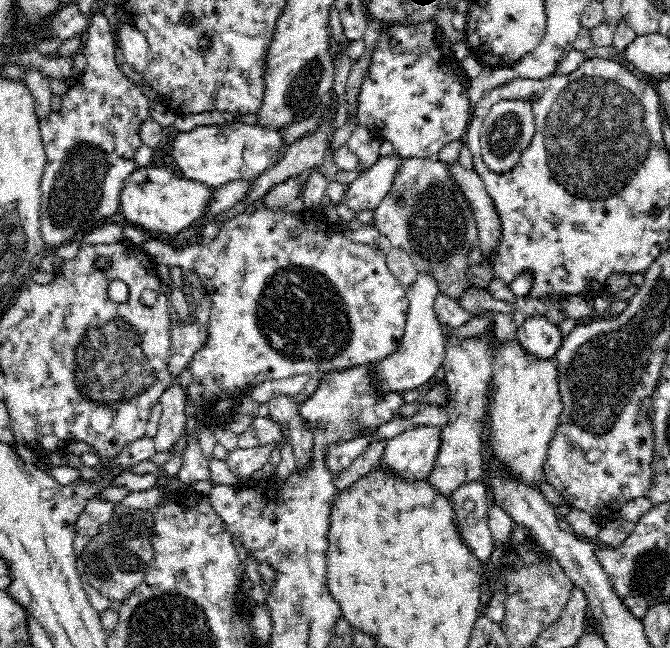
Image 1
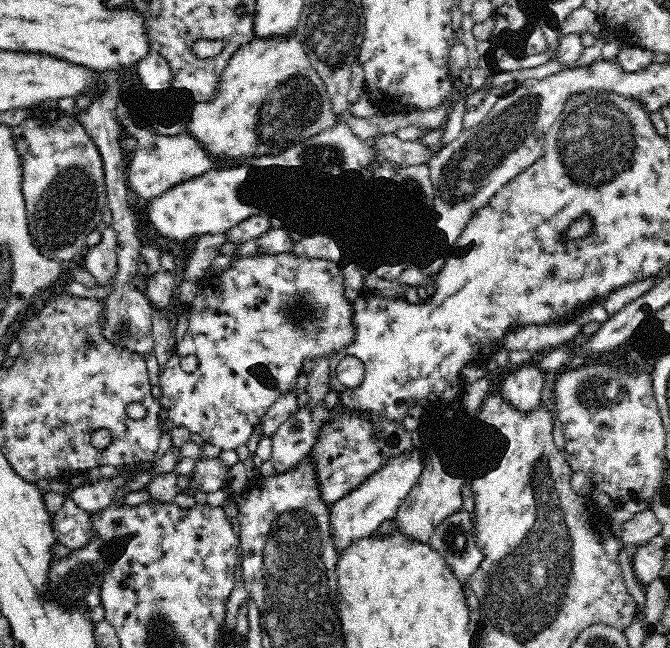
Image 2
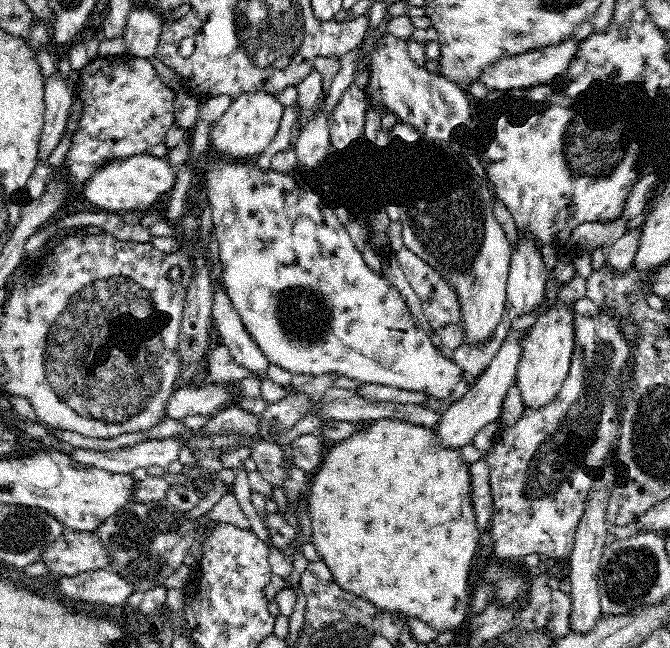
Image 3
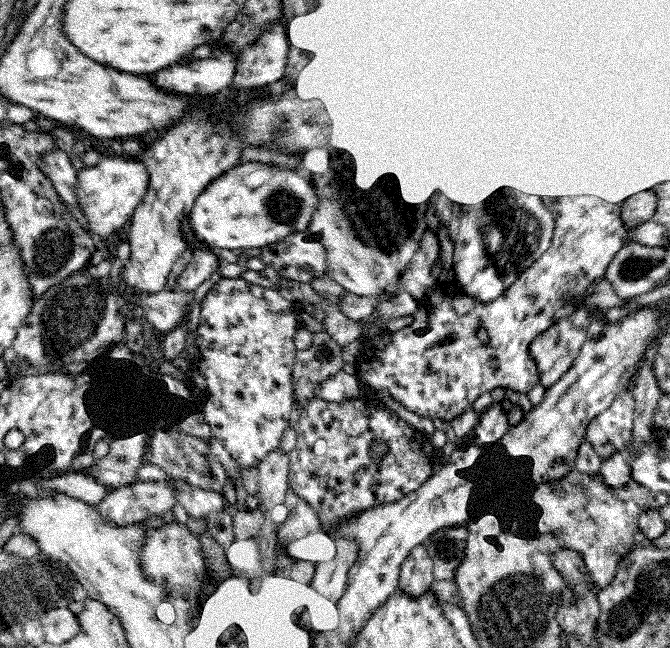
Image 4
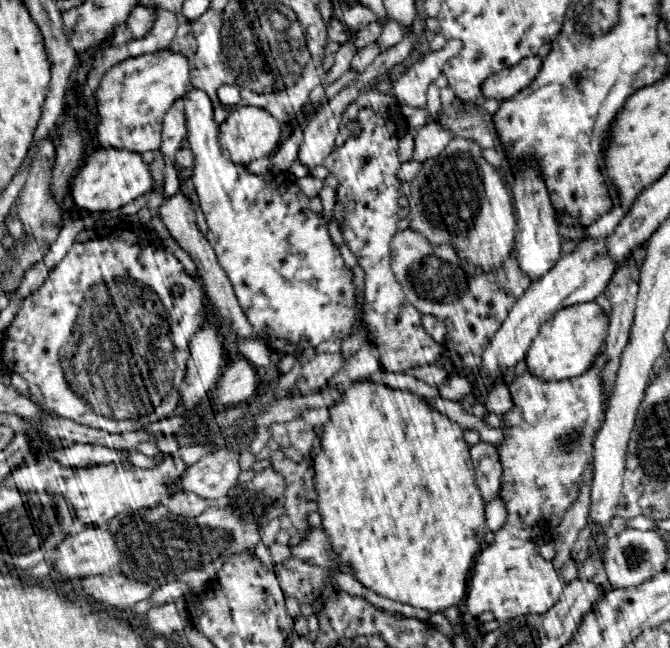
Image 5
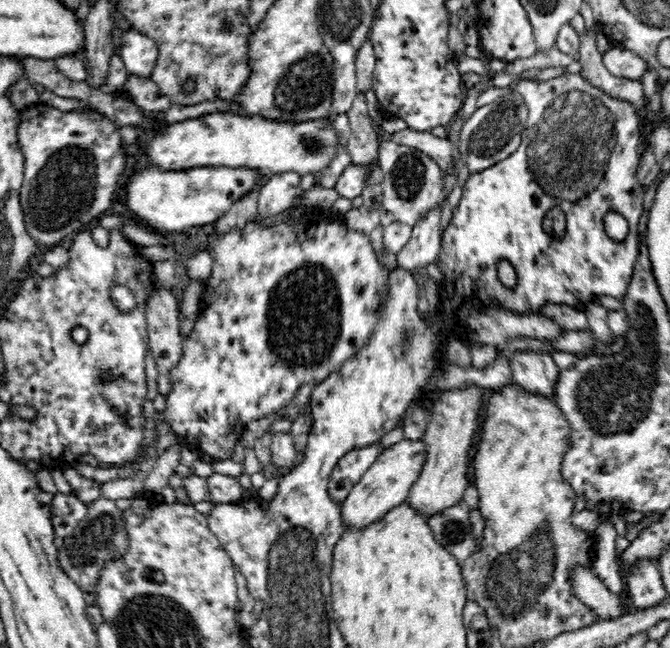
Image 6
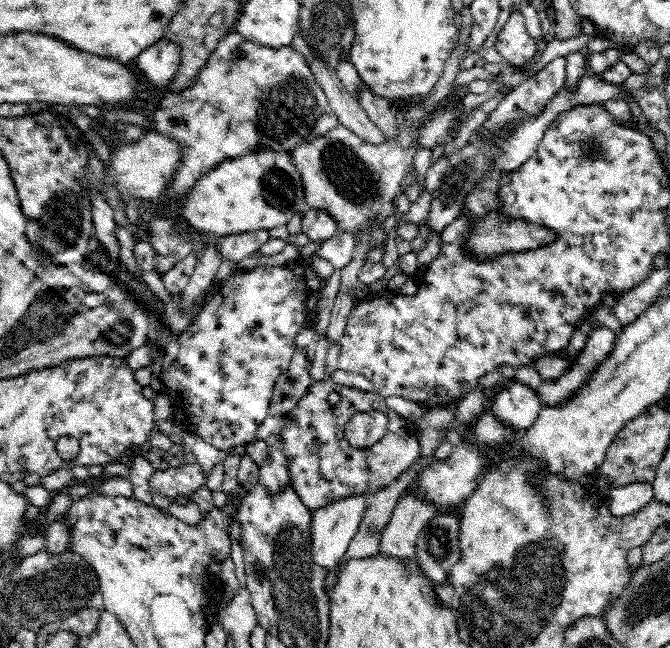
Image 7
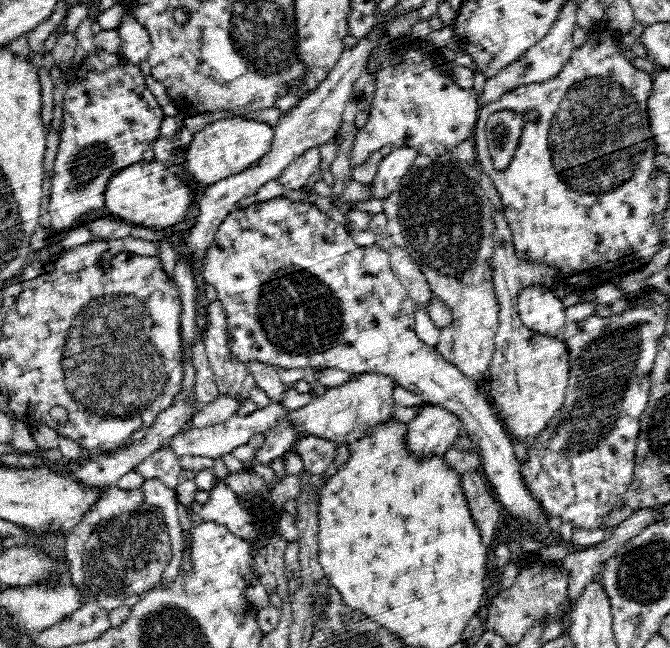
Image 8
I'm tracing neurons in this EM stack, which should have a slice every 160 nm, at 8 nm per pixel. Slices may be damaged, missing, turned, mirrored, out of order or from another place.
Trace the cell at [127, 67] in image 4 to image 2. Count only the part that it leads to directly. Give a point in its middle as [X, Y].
[21, 9]

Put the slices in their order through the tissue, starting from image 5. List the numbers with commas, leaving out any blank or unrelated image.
5, 3, 8, 1, 6, 2, 7, 4

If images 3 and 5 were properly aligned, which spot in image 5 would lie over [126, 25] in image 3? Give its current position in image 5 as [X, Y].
[123, 21]

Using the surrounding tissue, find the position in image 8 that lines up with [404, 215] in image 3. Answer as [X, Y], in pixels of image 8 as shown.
[399, 212]

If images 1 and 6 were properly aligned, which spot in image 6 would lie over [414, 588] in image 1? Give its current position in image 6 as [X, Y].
[407, 588]

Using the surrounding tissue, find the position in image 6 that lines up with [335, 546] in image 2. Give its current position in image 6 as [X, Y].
[333, 560]

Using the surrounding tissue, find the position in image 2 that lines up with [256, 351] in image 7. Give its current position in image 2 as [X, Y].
[257, 355]

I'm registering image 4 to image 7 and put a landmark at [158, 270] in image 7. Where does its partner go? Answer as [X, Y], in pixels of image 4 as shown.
[152, 274]

